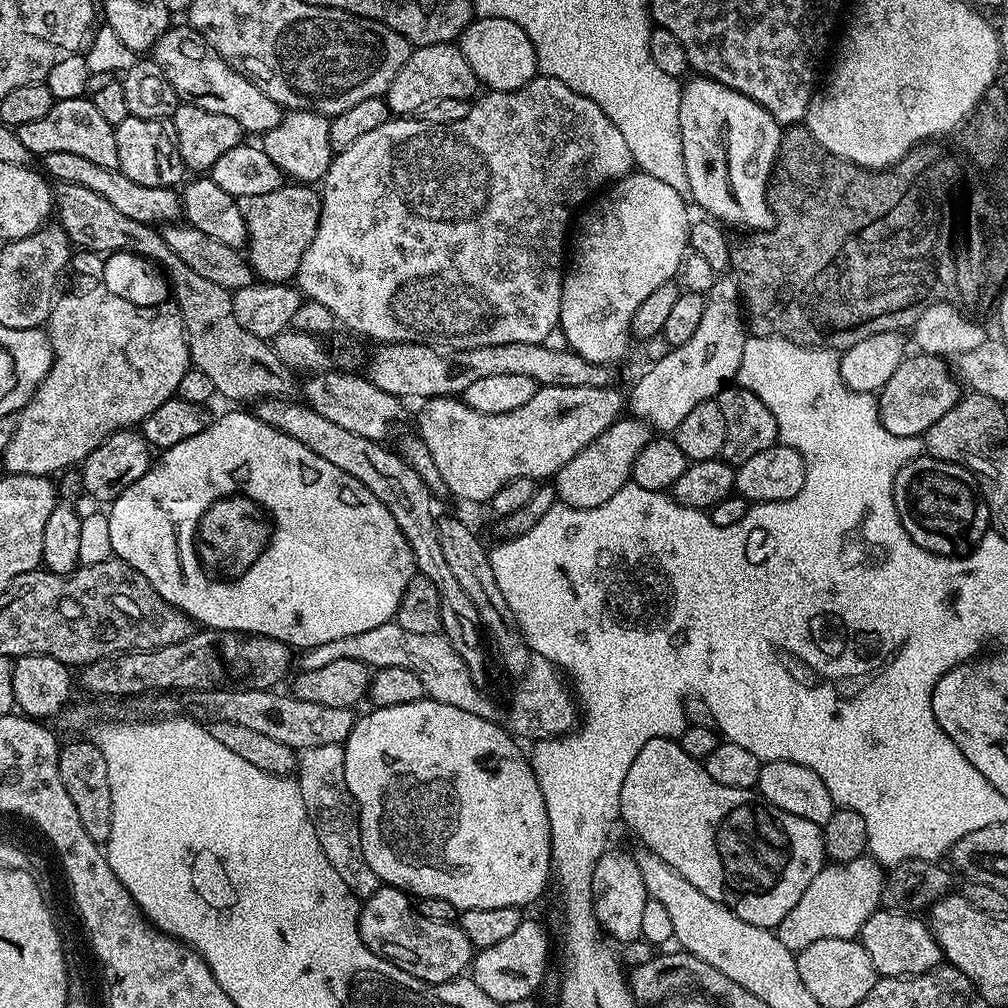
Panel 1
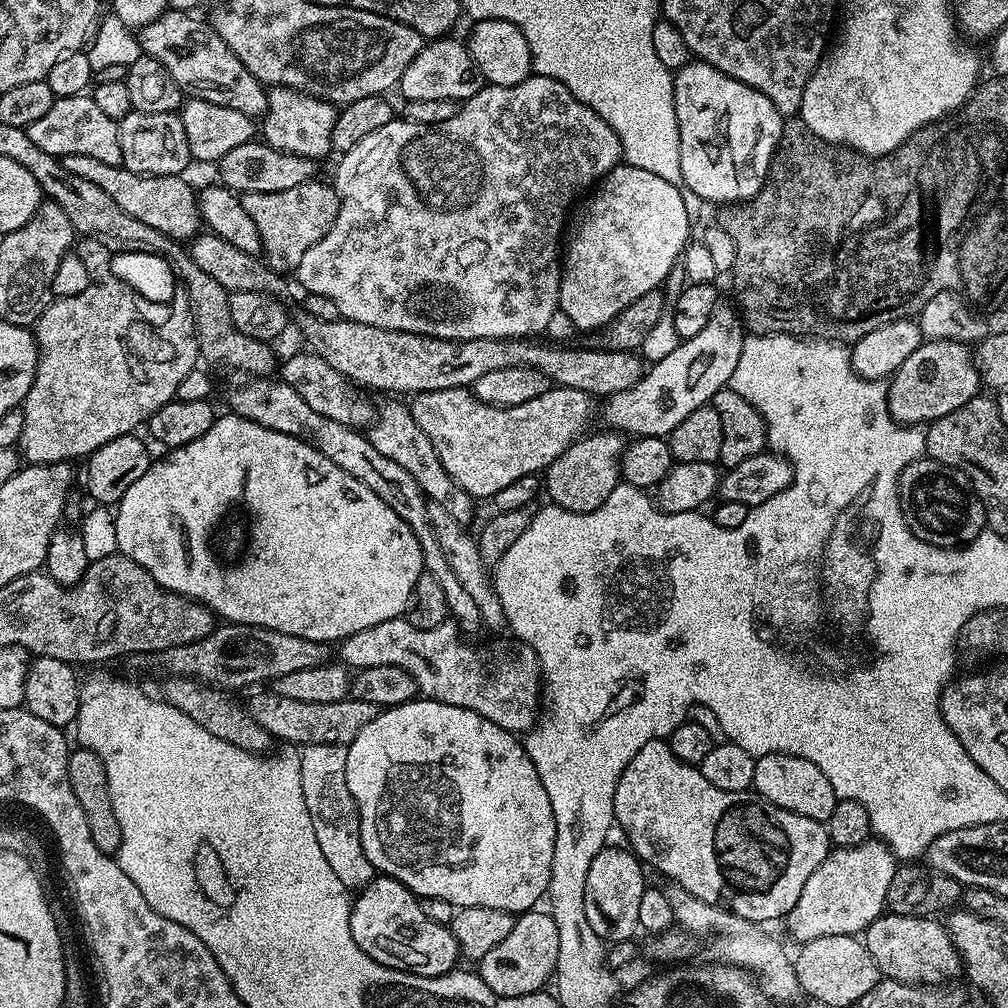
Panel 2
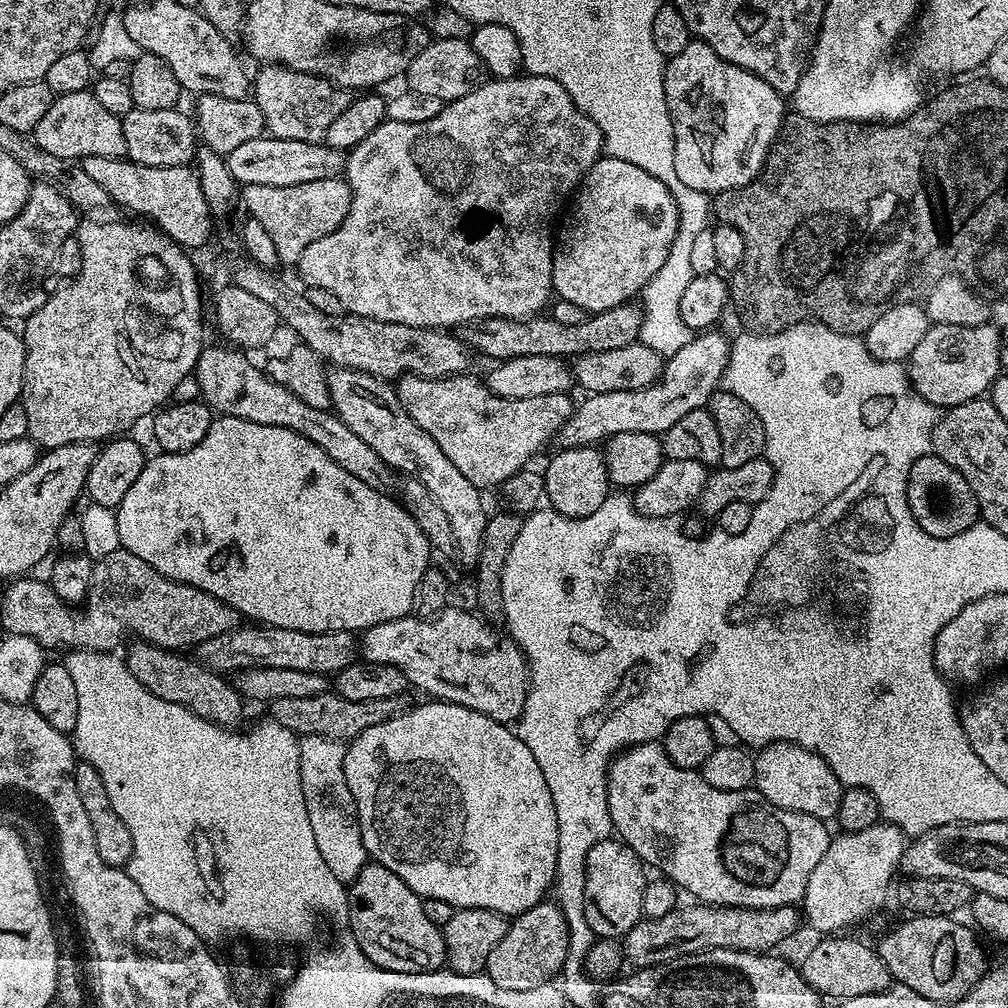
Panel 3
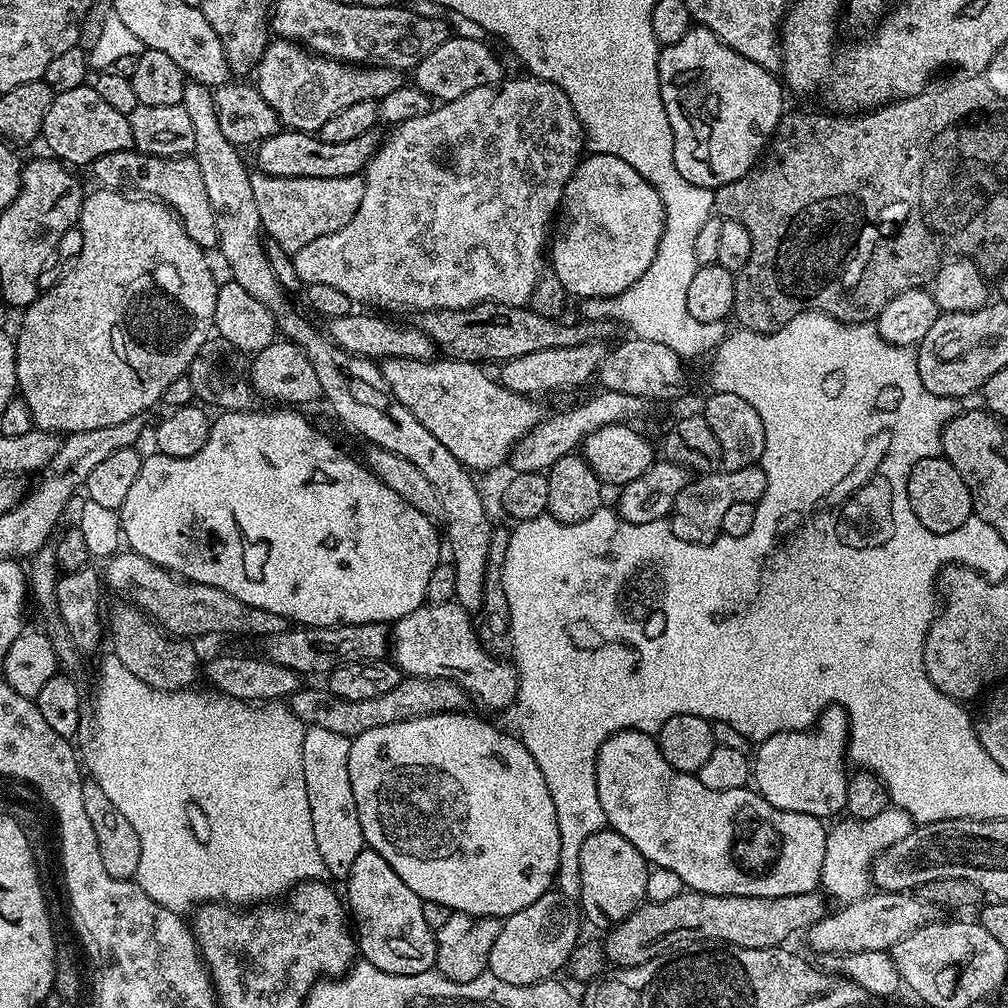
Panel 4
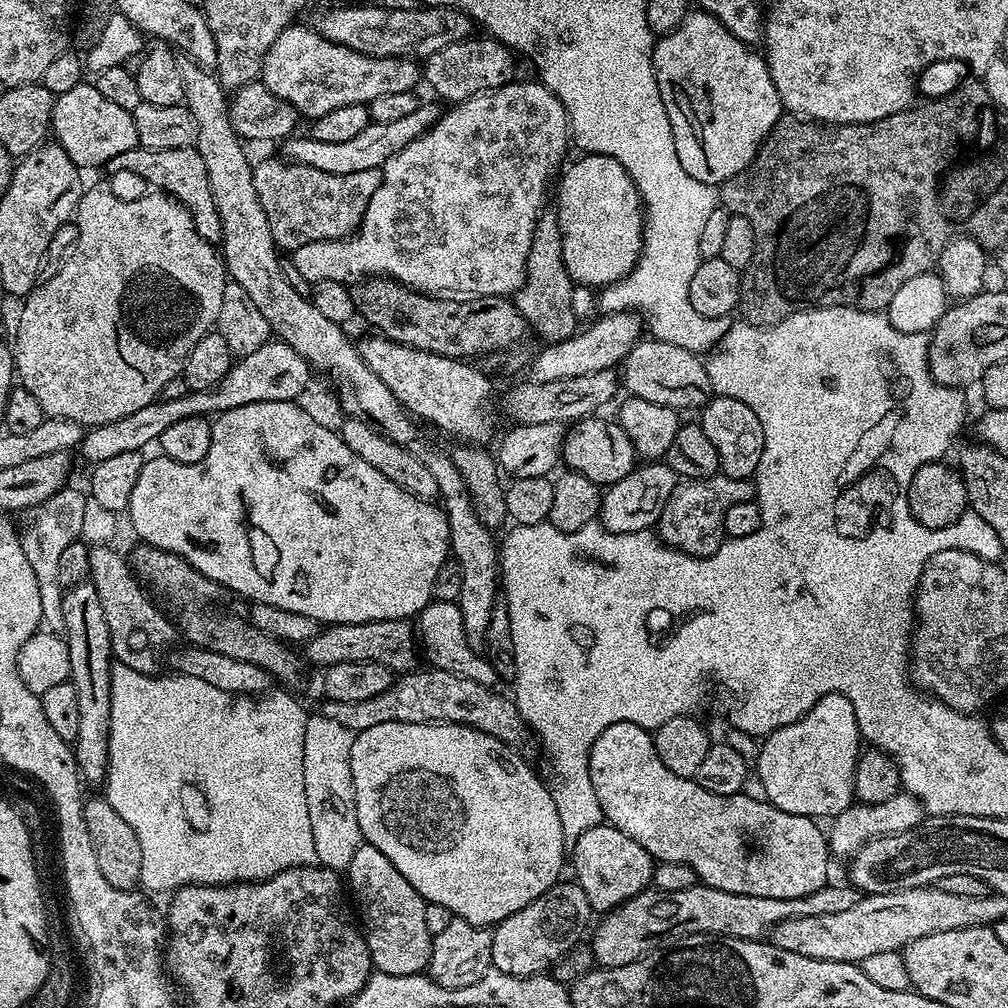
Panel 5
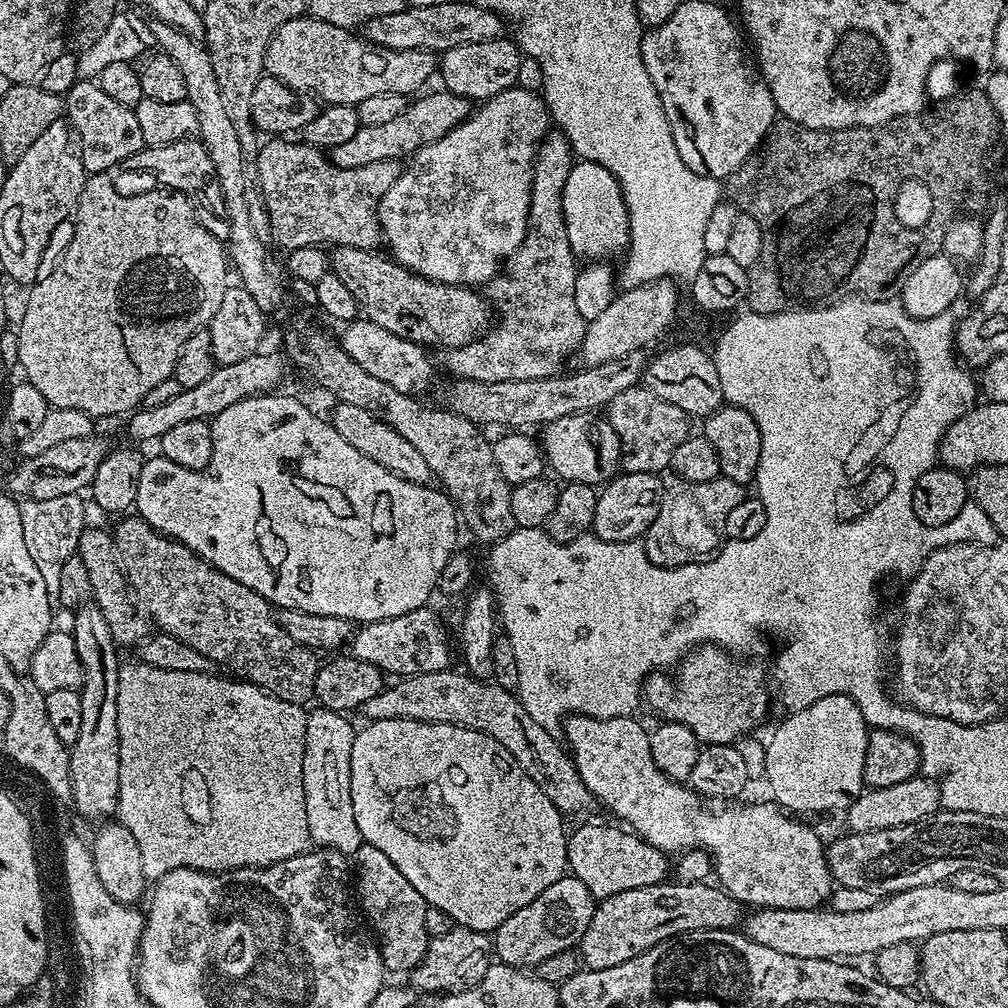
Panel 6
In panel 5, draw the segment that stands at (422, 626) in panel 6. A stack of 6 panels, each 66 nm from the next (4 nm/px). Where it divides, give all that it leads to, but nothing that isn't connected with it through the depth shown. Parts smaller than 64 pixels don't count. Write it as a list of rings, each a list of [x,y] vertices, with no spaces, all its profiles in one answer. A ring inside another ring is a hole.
[[[375,620],[374,622],[358,622],[357,624],[333,624],[317,631],[316,637],[306,645],[306,660],[309,665],[317,664],[320,670],[334,666],[338,662],[378,662],[386,666],[393,674],[413,671],[412,640],[414,644],[414,628],[408,620]]]

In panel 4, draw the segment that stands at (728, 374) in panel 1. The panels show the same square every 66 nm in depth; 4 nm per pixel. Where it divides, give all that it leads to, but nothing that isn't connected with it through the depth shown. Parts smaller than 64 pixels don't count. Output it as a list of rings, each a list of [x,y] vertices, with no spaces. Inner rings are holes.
[[[600,390],[597,393],[597,396],[576,405],[574,408],[568,408],[565,412],[556,412],[553,416],[551,413],[534,430],[527,432],[512,447],[511,471],[513,473],[547,473],[548,469],[554,466],[554,462],[558,462],[558,458],[573,455],[583,445],[585,438],[590,434],[594,434],[594,430],[602,430],[602,426],[610,426],[611,424],[636,422],[636,419],[643,414],[644,408],[646,408],[646,401],[640,396],[618,394],[607,390]]]

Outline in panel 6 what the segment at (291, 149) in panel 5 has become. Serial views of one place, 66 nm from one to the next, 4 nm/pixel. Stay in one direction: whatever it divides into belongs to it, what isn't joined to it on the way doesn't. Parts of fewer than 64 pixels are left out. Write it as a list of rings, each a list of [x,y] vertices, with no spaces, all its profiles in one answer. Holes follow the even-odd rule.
[[[447,90],[440,92],[428,92],[417,95],[408,103],[406,110],[398,114],[398,118],[392,119],[379,126],[362,126],[354,138],[350,138],[342,146],[334,146],[330,149],[330,159],[333,164],[343,168],[357,168],[370,162],[382,162],[383,160],[395,160],[397,162],[411,157],[412,153],[427,144],[438,142],[450,130],[454,130],[467,120],[474,111],[473,101],[465,96],[459,96]]]

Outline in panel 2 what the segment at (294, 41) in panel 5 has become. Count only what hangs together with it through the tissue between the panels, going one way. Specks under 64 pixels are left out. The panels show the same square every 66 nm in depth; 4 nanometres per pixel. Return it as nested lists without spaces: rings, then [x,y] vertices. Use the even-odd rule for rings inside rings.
[[[272,86],[267,89],[267,93],[268,111],[262,117],[263,143],[286,154],[307,156],[310,160],[319,161],[324,152],[324,144],[326,148],[332,139],[337,105],[328,100],[319,100],[316,96],[307,96],[304,92],[296,92],[293,88]]]

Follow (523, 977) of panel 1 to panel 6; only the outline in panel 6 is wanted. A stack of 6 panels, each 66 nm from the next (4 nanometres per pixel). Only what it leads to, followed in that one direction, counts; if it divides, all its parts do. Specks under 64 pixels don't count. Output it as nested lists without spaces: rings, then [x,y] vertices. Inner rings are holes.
[[[566,874],[554,886],[546,886],[534,902],[522,906],[494,933],[494,956],[501,964],[521,970],[535,969],[538,962],[550,958],[554,954],[562,954],[562,950],[573,950],[579,945],[582,934],[586,934],[586,926],[590,926],[590,918],[594,914],[597,901],[594,893],[586,890],[585,884],[578,877]]]

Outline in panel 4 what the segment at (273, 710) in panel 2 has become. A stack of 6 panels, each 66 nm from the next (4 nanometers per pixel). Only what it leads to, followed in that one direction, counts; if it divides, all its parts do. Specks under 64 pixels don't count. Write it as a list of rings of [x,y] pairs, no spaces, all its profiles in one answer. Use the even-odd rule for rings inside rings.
[[[404,676],[398,686],[394,686],[394,690],[388,691],[387,694],[378,694],[378,698],[362,698],[362,702],[338,698],[324,686],[304,686],[290,697],[292,713],[305,726],[334,730],[334,734],[349,738],[366,734],[366,730],[374,730],[374,726],[390,726],[394,722],[413,720],[419,716],[433,716],[435,712],[462,712],[469,707],[467,704],[470,704],[468,693],[454,682],[421,676]]]

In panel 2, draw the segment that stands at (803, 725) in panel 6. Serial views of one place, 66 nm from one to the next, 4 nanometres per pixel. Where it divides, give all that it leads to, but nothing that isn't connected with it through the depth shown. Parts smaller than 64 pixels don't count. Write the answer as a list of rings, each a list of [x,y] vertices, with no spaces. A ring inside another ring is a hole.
[[[771,752],[759,757],[754,766],[754,782],[756,795],[769,800],[782,810],[790,810],[794,814],[802,814],[806,818],[826,822],[830,814],[834,814],[836,795],[834,786],[830,786],[830,778],[814,766],[814,762],[806,762],[806,758],[798,758],[781,752]]]

